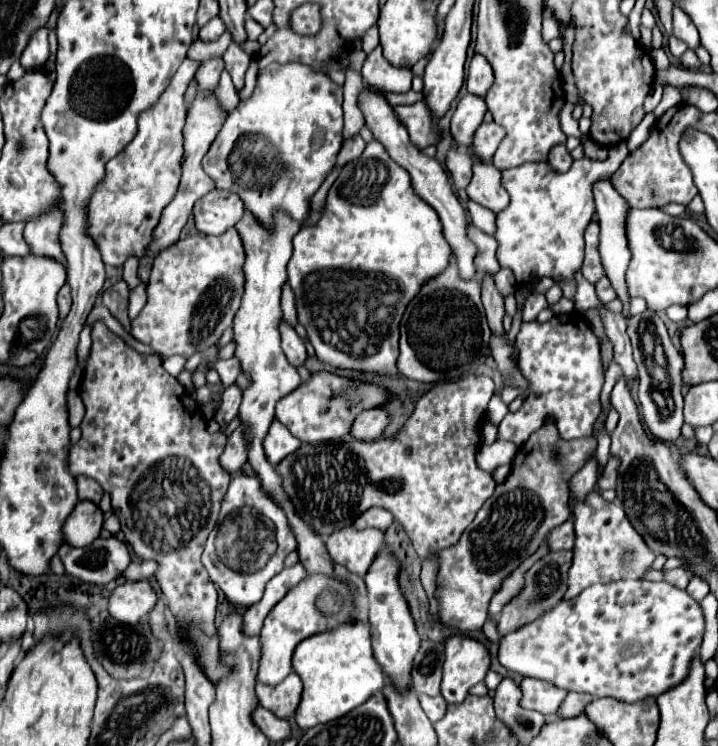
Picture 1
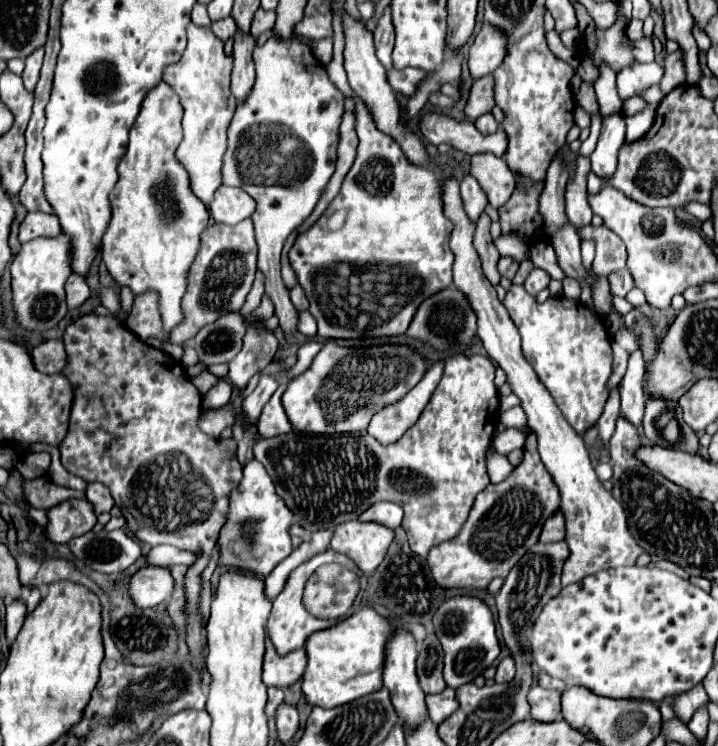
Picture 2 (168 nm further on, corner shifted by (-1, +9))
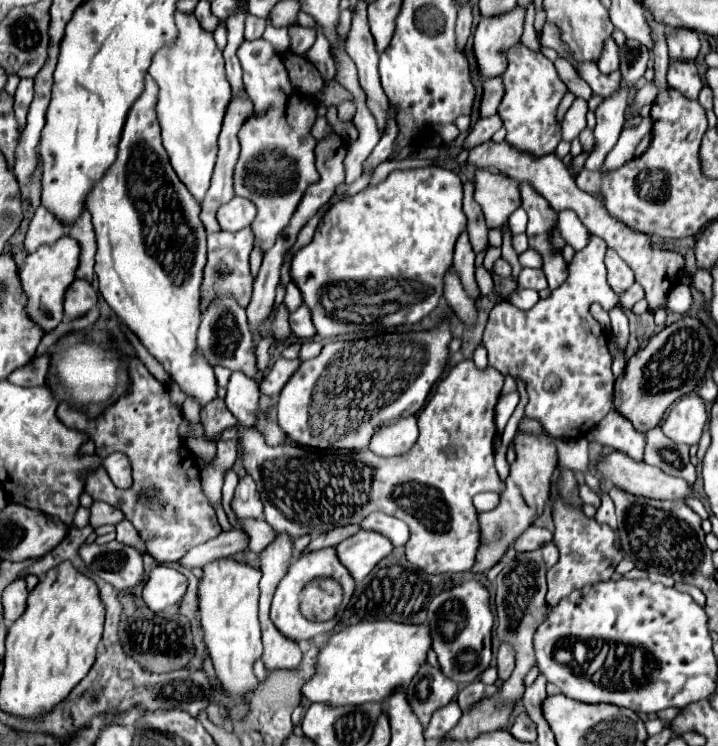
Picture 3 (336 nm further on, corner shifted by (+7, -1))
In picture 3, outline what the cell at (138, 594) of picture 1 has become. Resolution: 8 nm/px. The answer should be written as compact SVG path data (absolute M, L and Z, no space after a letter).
M162 564L156 566L148 576L142 590L142 600L146 608L150 608L152 612L160 612L166 606L178 602L184 596L186 586L188 586L186 576L182 576L176 568Z

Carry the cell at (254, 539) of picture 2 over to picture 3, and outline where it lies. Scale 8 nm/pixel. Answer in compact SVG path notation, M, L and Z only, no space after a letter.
M250 476L240 478L234 500L232 500L232 510L238 518L262 518L264 516L264 506L260 502L256 482Z

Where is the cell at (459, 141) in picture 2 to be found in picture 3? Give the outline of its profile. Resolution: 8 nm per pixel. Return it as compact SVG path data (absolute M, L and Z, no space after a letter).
M488 140L488 142L484 142L484 144L480 144L480 146L468 150L468 162L474 164L476 168L480 168L480 166L482 166L482 168L496 168L496 170L500 170L502 174L506 174L508 178L518 180L518 182L532 182L532 186L536 188L536 192L542 194L542 196L550 202L550 206L552 206L556 212L560 212L560 210L564 210L564 208L574 210L574 212L578 214L578 218L582 220L582 224L584 224L594 236L602 238L602 240L608 244L608 248L616 250L616 254L632 268L632 272L634 272L634 276L636 276L636 282L638 282L638 284L644 288L644 292L646 292L648 310L654 312L656 308L666 306L670 290L680 282L680 272L684 270L684 256L682 256L680 252L676 252L676 250L654 248L654 246L652 246L652 240L650 240L650 234L638 232L638 230L626 226L624 222L616 220L616 218L604 208L604 204L602 204L598 198L594 198L594 196L590 196L590 194L586 194L586 192L582 192L582 190L576 186L576 182L574 182L574 178L570 176L568 168L564 166L564 162L562 162L560 158L556 158L556 154L546 154L544 158L538 158L538 160L536 160L536 158L524 154L524 152L518 152L516 148L512 148L512 146L506 144L506 142L496 144L496 142Z

